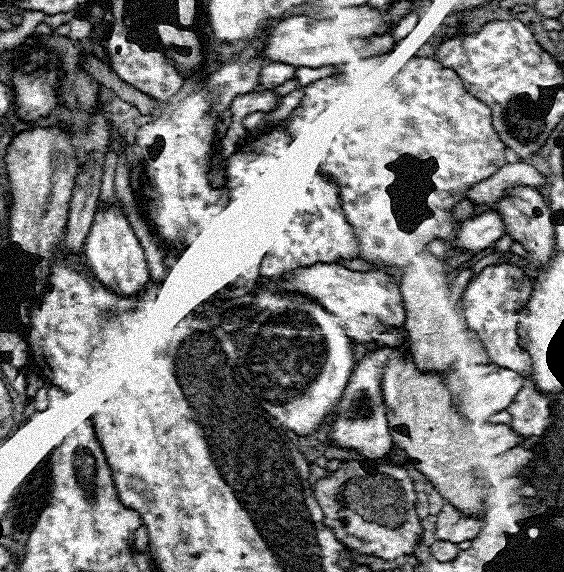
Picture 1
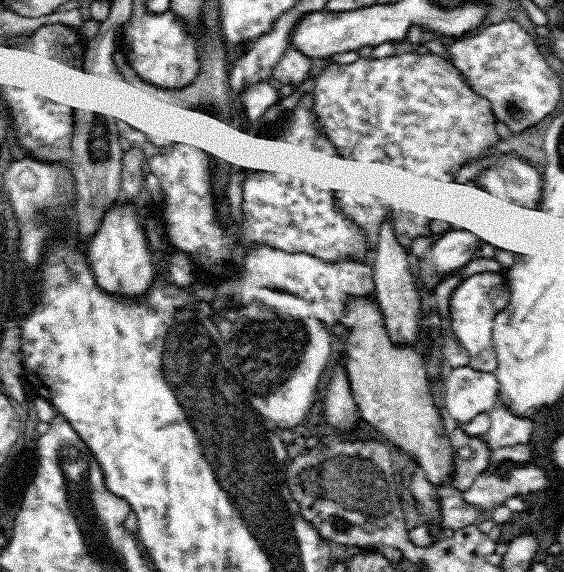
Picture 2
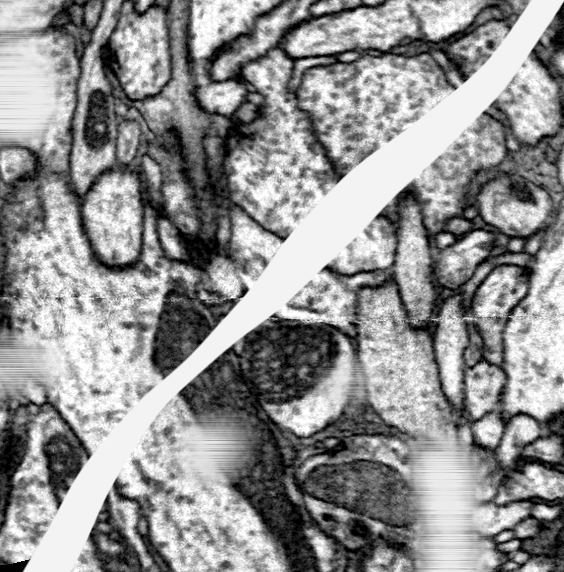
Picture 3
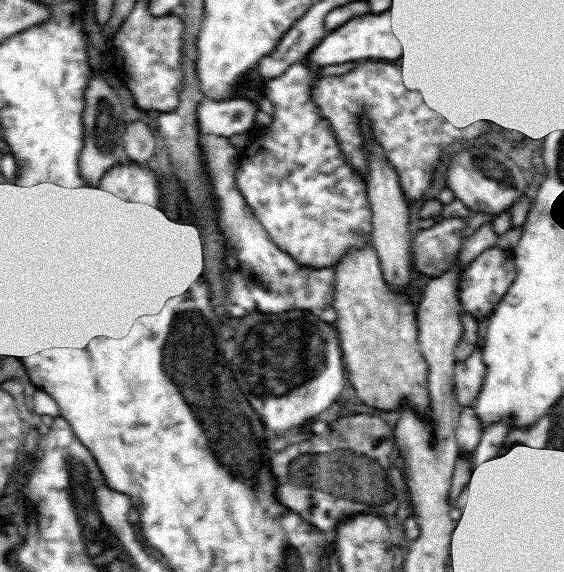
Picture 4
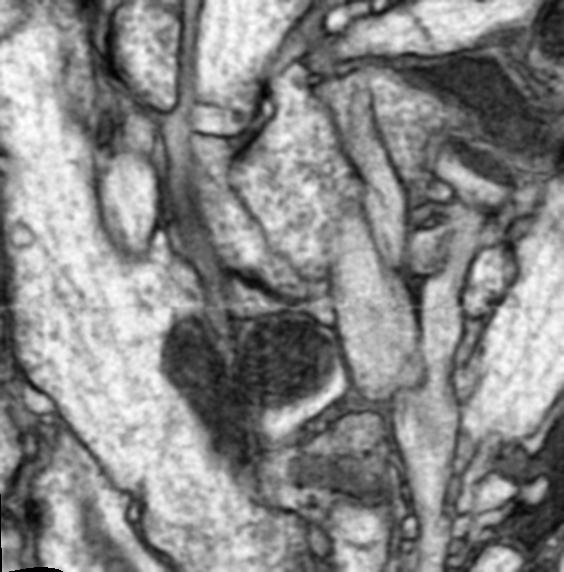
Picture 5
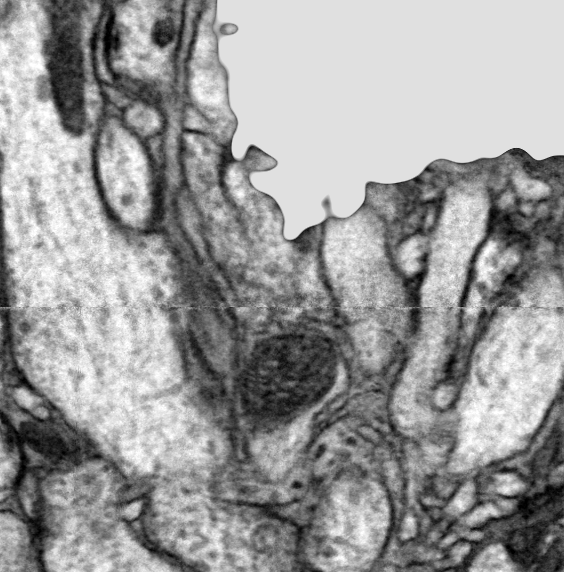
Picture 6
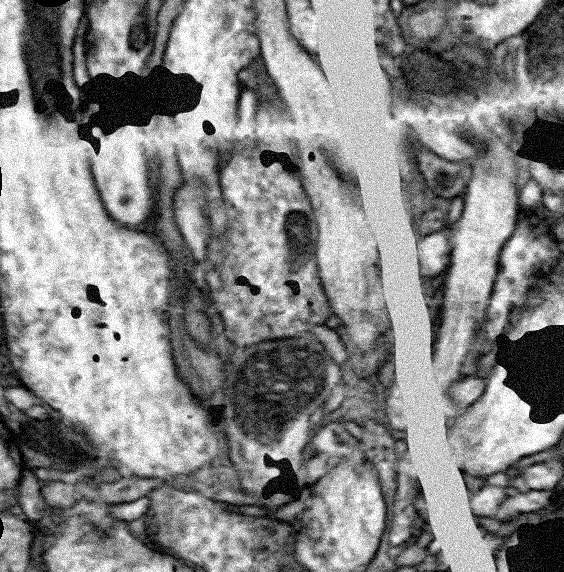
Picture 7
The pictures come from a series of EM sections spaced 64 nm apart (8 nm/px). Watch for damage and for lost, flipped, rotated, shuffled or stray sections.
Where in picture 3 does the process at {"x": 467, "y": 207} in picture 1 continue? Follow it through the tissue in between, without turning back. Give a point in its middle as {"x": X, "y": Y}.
{"x": 455, "y": 226}

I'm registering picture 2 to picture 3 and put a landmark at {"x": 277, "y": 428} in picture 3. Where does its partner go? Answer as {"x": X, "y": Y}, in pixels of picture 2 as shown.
{"x": 263, "y": 427}

